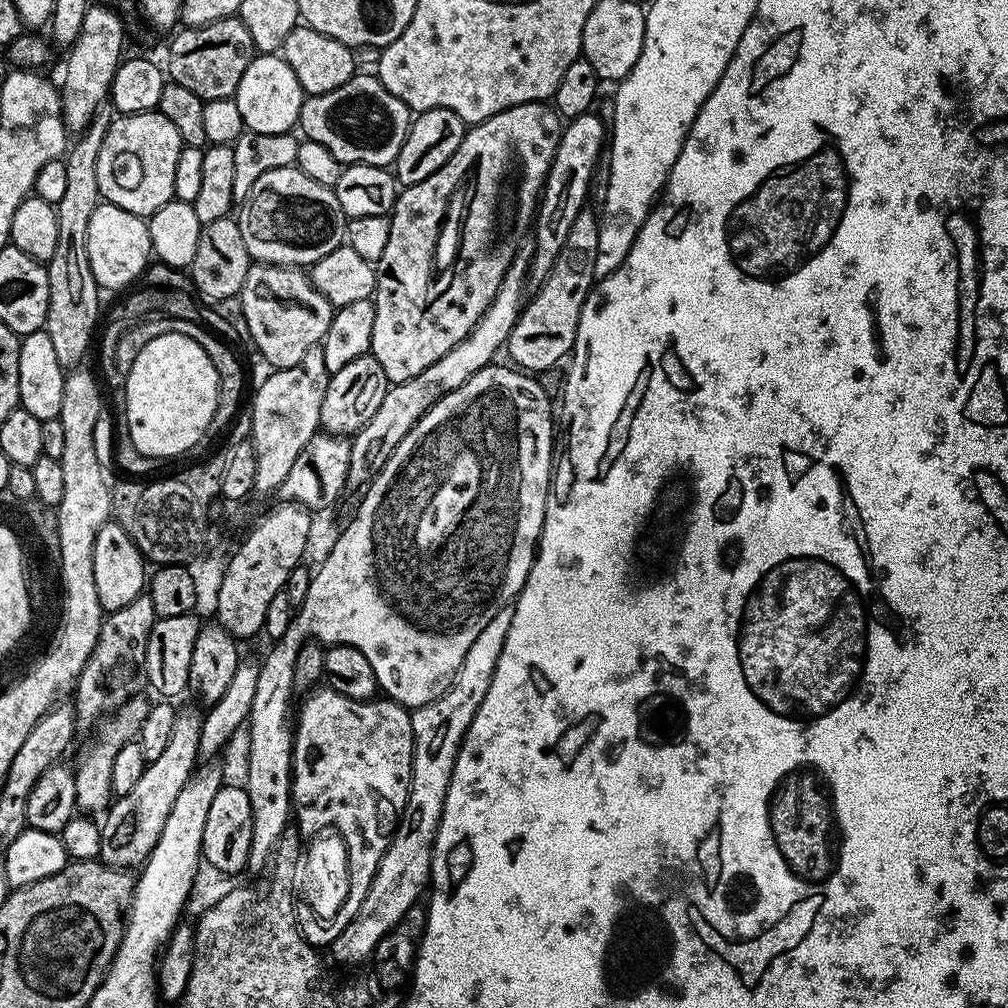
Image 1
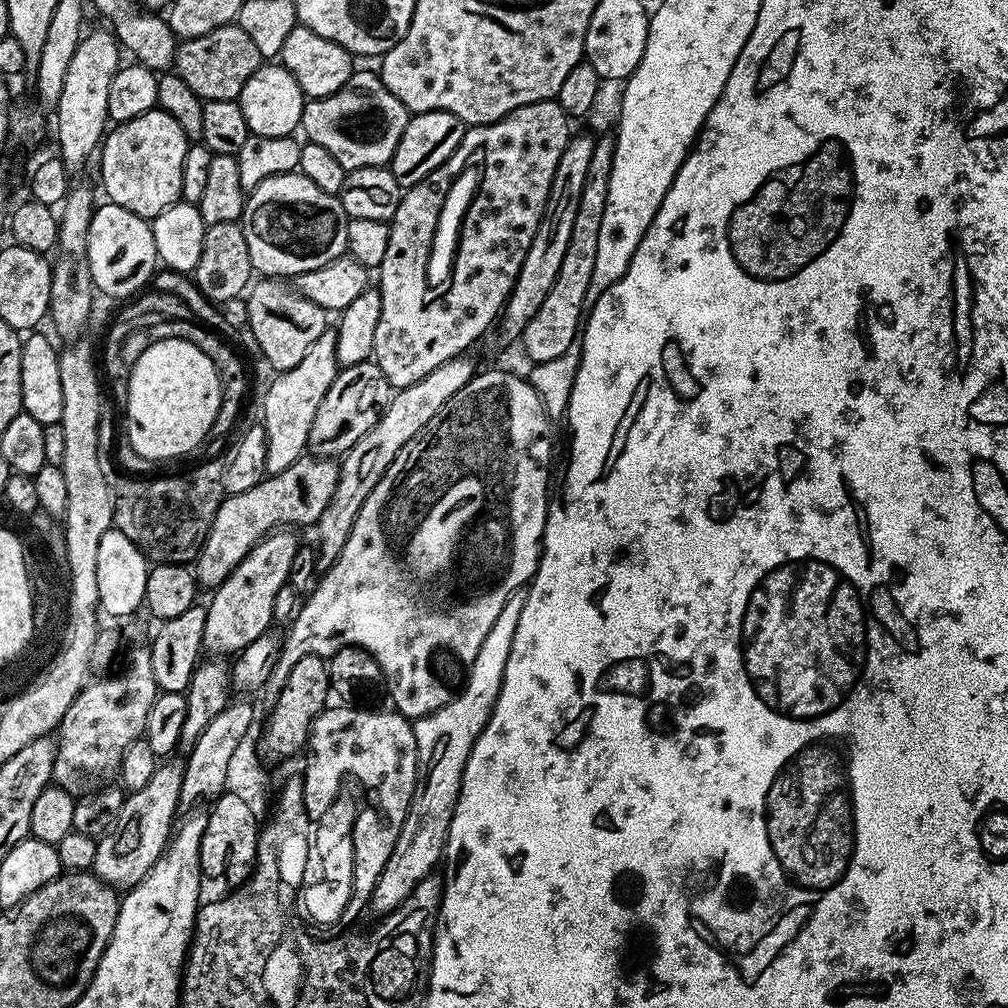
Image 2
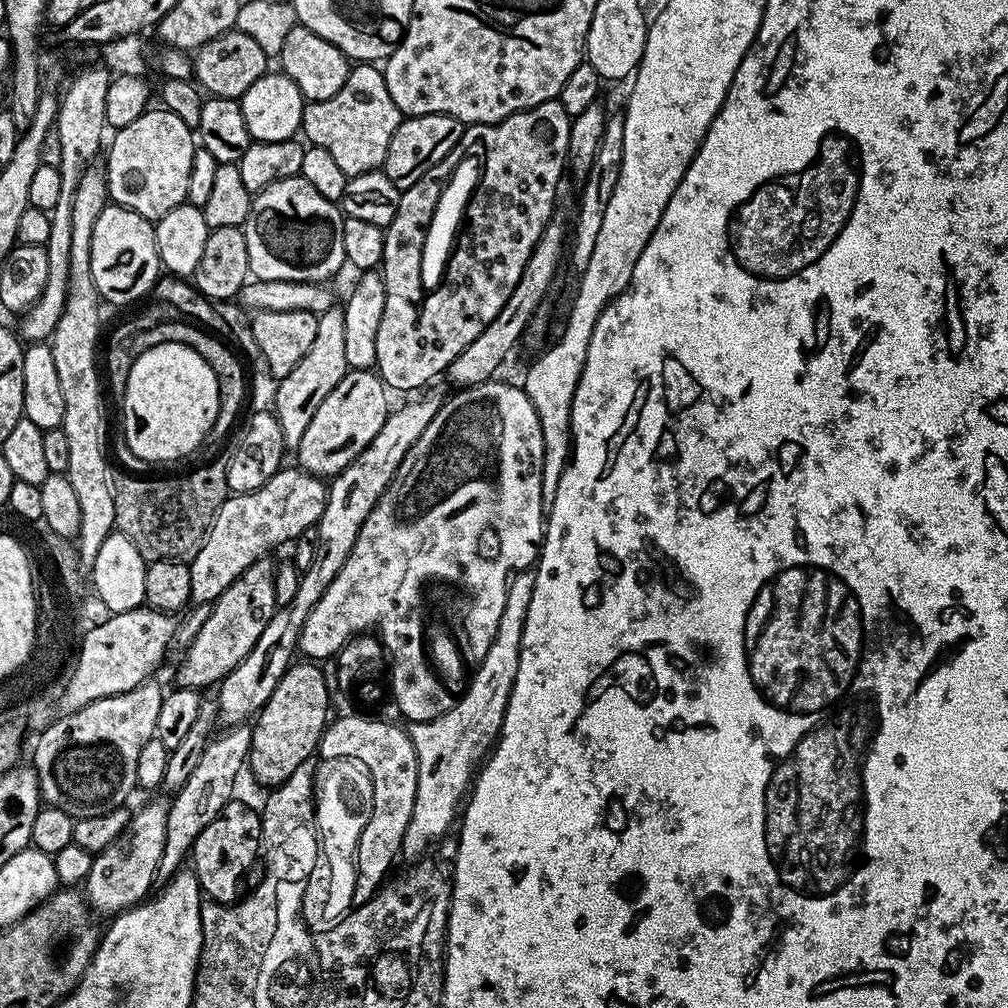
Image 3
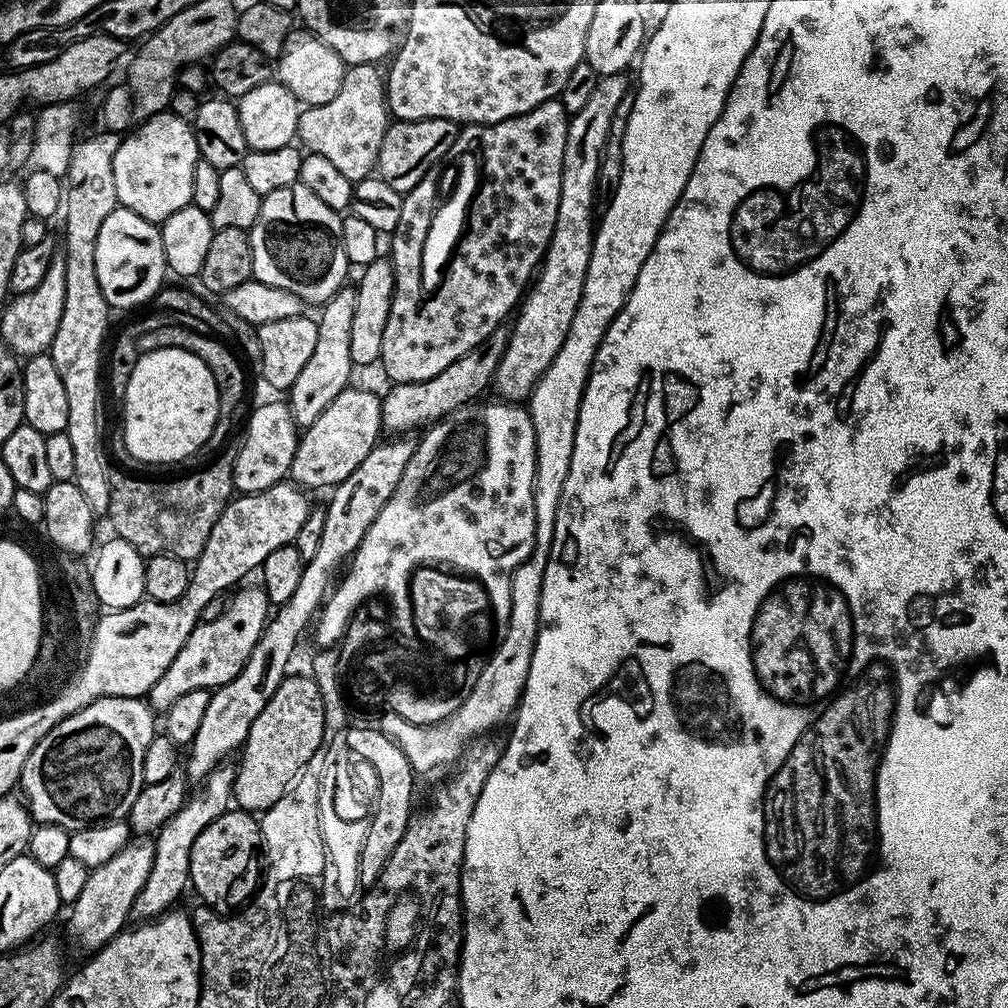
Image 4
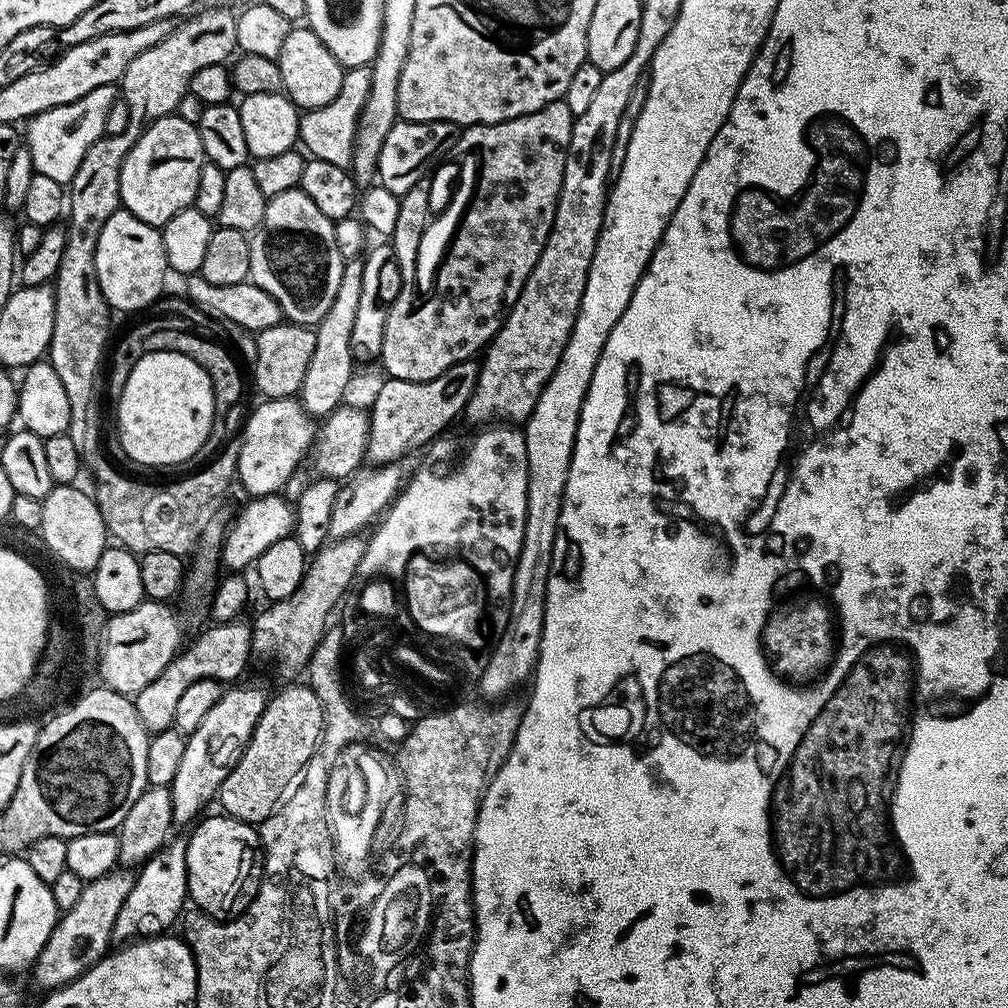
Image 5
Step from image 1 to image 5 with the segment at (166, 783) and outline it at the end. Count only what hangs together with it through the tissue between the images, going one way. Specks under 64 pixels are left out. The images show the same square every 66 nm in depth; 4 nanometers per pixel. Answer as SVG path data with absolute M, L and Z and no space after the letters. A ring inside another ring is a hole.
M113 870L102 878L85 883L82 898L78 898L72 909L57 919L42 954L31 969L30 975L36 979L38 987L43 990L61 988L71 980L77 980L104 957L113 943L114 922L118 918L118 910L122 910L122 902L126 902L126 894L130 894L133 879L131 871Z

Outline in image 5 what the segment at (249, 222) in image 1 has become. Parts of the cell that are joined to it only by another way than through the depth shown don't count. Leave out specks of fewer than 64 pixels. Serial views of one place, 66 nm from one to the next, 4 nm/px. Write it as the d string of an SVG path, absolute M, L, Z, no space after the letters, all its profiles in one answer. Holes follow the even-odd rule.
M291 188L286 194L278 194L269 199L266 214L262 214L260 227L250 236L250 270L251 283L262 286L274 302L284 312L284 320L305 326L315 326L326 318L326 310L334 302L334 294L338 294L338 282L342 282L344 259L338 250L338 242L334 238L334 222L314 206L314 201L306 198L302 189Z

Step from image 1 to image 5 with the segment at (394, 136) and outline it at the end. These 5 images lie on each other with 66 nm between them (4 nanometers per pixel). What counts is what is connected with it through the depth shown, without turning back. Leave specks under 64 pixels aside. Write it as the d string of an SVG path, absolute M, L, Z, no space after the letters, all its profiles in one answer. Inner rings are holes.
M371 67L347 69L342 78L342 87L338 89L338 94L334 94L334 99L326 102L326 106L309 108L301 115L298 140L301 145L304 143L303 151L311 159L351 169L356 127L360 121L362 106L366 106L366 98L370 94L371 78Z

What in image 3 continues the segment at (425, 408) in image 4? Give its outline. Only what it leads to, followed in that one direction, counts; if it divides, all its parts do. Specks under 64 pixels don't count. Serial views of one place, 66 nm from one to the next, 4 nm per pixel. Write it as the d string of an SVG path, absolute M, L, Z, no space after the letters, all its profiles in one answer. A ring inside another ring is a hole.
M568 178L558 182L556 205L550 222L546 222L546 230L542 230L542 238L538 238L538 246L534 246L530 262L526 262L526 270L522 270L522 278L518 278L518 286L514 286L514 294L506 298L506 306L498 310L494 322L490 322L490 326L486 326L486 330L482 330L478 338L474 338L474 342L470 342L470 346L466 346L466 350L458 354L458 358L448 363L446 376L456 383L457 389L470 388L474 384L484 384L487 380L493 379L499 373L496 371L503 366L508 352L514 351L524 332L526 336L529 331L533 317L538 314L539 307L556 280L560 262L562 264L566 258L566 245L570 240L570 221L574 216L574 186L572 190L571 182L573 183Z

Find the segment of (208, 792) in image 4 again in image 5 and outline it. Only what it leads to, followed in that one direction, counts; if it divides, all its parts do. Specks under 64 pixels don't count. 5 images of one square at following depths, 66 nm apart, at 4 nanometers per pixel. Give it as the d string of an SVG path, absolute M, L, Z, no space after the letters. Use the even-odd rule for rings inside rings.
M181 838L181 840L176 839L169 839L168 843L163 848L159 848L145 864L139 865L130 886L130 894L126 894L126 902L122 902L122 910L118 910L118 918L114 922L112 938L117 945L131 944L133 940L149 940L151 936L159 936L167 933L171 929L168 927L175 920L177 923L181 919L182 913L186 908L184 900L186 904L186 901L189 899L188 875L186 874L186 850L188 849L188 842L184 838Z

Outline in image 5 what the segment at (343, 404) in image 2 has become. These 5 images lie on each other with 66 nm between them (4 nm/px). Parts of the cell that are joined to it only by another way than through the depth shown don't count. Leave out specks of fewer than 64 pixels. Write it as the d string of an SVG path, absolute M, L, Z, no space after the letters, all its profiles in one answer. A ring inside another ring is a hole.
M341 406L335 408L330 415L323 417L316 433L316 441L306 457L306 463L297 468L287 483L299 494L308 487L310 482L318 480L334 480L343 482L365 463L368 455L368 417L369 413L360 408Z

